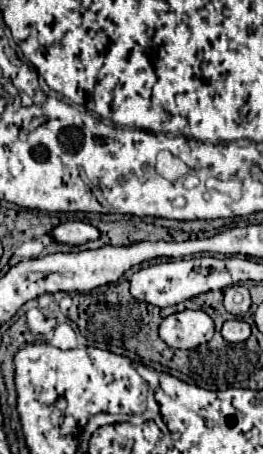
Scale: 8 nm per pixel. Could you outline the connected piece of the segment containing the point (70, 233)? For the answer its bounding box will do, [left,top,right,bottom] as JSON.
[53,221,99,245]

